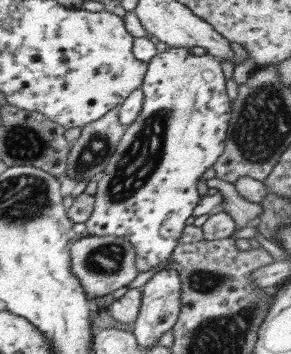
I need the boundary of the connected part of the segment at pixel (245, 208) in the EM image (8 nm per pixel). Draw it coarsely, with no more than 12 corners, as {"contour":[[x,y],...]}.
{"contour":[[218,177],[206,179],[224,198],[239,230],[258,219],[261,204],[241,197],[232,183]]}

